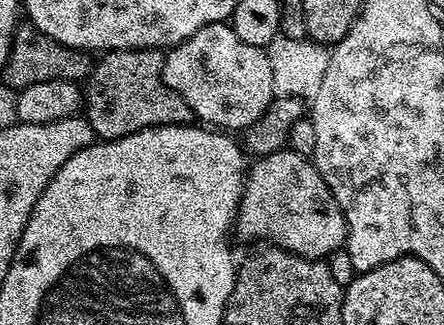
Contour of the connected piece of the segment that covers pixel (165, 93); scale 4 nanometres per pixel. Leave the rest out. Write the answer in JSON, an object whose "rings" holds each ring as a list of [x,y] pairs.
{"rings":[[[159,49],[109,50],[101,58],[86,79],[86,117],[97,139],[130,136],[155,126],[187,126],[193,121],[190,104],[164,83],[164,54]]]}

